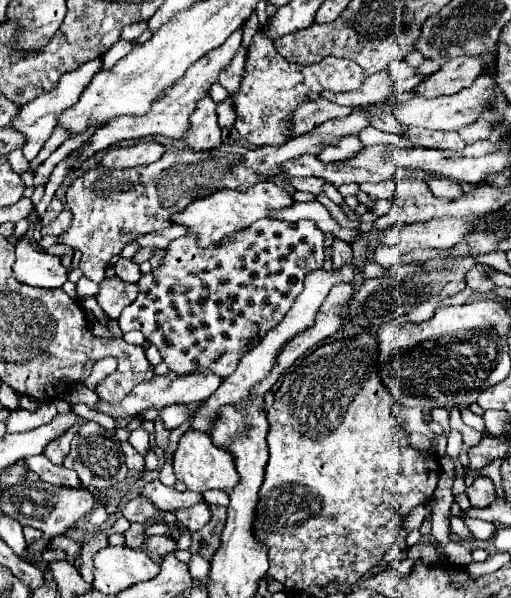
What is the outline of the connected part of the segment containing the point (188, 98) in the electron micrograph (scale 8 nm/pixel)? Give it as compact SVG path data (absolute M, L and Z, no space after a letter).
M242 29L234 31L230 35L230 39L226 39L220 47L216 47L204 59L194 63L184 73L184 79L180 79L180 83L176 83L176 87L172 87L172 91L164 93L164 99L156 99L156 103L152 103L152 111L148 111L148 115L120 115L120 119L112 119L112 123L106 123L104 127L100 127L90 137L88 147L82 149L82 153L78 155L76 163L70 165L70 169L80 169L80 165L86 159L90 159L94 153L98 153L102 149L108 149L108 147L112 147L120 141L126 141L126 139L144 139L144 137L150 137L150 135L164 135L164 137L170 137L170 139L180 139L184 135L184 131L188 129L188 119L190 119L192 111L196 109L196 103L204 97L204 93L210 89L210 85L218 79L218 73L232 61L240 43L242 43Z

